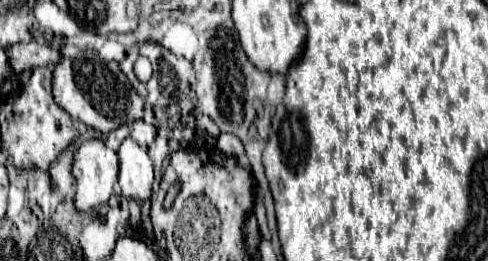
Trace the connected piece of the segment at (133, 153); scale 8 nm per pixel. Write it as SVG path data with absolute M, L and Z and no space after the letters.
M124 139L118 149L120 175L118 185L126 199L146 201L152 195L154 165L148 151L132 139Z

